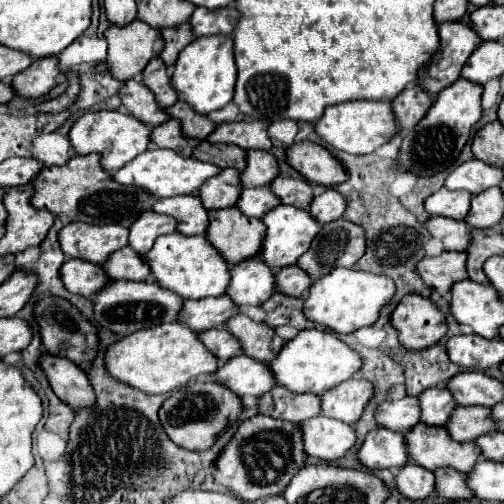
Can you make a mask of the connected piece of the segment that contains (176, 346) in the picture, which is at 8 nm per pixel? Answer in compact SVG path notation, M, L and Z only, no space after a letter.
M164 323L150 329L142 329L118 339L106 351L106 367L118 381L132 385L144 393L172 393L184 387L192 377L202 373L214 373L218 359L204 347L198 333L184 323Z

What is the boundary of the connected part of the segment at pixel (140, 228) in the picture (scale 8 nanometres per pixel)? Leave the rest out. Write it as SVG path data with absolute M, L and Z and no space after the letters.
M144 211L130 227L130 247L136 249L140 255L146 255L152 249L156 237L174 231L176 231L174 217L166 217L156 211Z

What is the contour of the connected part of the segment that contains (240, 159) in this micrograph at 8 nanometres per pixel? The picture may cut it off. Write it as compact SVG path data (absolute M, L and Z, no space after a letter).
M202 141L196 149L194 149L194 159L200 161L208 161L212 165L218 167L234 167L238 171L242 171L246 167L246 151L238 145L214 145L208 141Z

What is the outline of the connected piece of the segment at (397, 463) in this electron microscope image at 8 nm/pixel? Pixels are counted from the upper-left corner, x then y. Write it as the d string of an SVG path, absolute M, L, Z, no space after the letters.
M376 429L370 431L364 445L358 451L358 461L368 469L400 469L408 463L408 447L402 433L392 433L390 429Z

